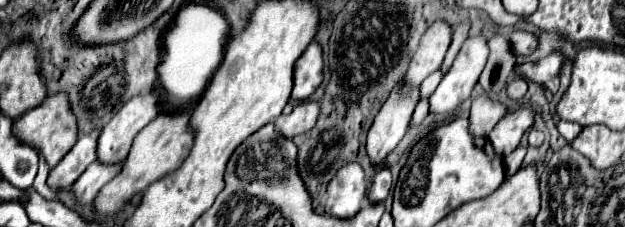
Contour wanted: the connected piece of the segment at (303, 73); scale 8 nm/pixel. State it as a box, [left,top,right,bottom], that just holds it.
[292,41,322,101]

